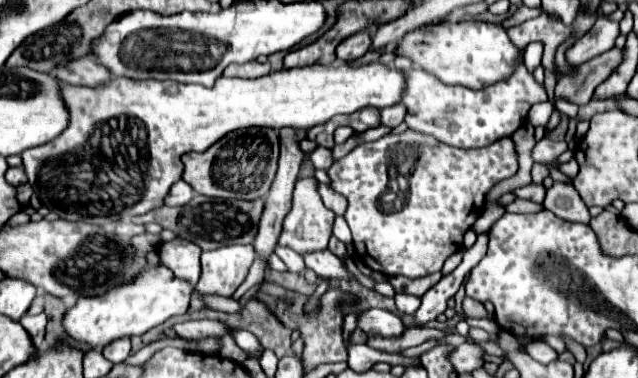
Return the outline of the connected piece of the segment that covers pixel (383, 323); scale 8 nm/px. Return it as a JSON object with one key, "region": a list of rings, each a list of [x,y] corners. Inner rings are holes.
{"region":[[[369,309],[359,317],[357,327],[367,335],[381,335],[381,337],[399,337],[405,331],[403,321],[383,309]]]}

